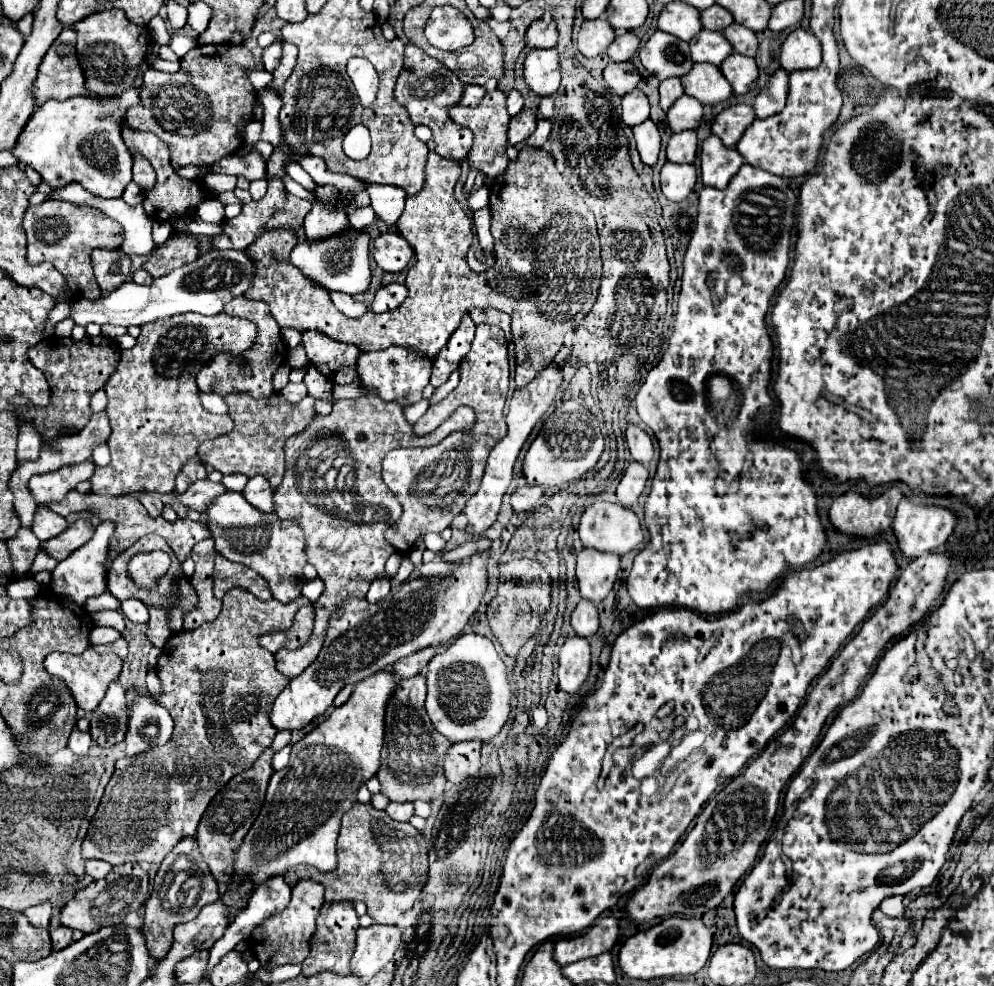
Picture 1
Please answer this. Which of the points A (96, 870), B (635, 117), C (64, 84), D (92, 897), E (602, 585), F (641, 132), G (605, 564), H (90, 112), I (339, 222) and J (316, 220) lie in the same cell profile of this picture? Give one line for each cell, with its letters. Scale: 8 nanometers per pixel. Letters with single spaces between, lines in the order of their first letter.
A
B
C
D
E G
F
H
I J

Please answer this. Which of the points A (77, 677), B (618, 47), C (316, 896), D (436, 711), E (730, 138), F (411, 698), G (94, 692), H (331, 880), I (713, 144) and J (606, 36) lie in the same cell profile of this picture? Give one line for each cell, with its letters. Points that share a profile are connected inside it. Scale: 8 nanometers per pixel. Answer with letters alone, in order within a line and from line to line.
A G
B
C
D
E
F
H
I
J

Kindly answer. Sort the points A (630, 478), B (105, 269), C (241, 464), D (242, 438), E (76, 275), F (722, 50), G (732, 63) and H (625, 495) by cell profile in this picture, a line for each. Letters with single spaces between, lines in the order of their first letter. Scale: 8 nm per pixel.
A H
B
C D
E
F
G

